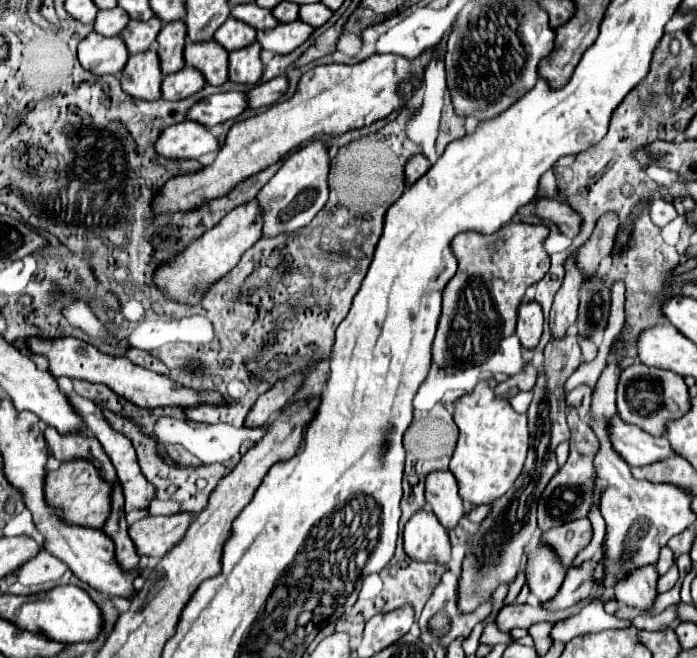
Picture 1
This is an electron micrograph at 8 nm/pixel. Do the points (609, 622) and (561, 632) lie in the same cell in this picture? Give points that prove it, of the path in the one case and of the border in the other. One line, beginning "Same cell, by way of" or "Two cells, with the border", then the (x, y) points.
Same cell, by way of (585, 625)

